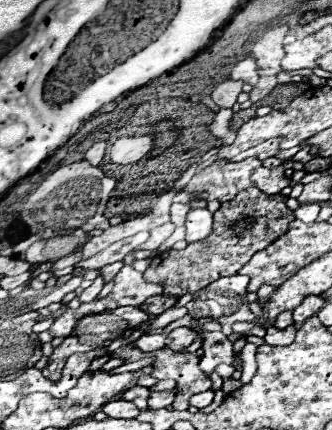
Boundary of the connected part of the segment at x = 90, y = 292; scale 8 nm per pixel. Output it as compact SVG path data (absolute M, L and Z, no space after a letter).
M97 276L97 278L95 278L95 282L79 294L79 300L81 300L81 302L91 302L91 300L101 292L101 288L103 288L103 278L101 278L101 276Z

